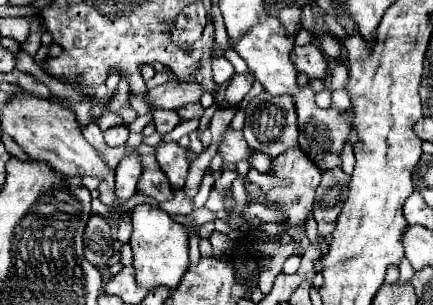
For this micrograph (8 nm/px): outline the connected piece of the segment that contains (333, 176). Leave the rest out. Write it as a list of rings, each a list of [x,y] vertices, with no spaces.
[[[330,168],[322,176],[312,210],[318,222],[318,236],[322,238],[326,238],[334,230],[336,216],[340,214],[340,204],[344,204],[344,200],[348,198],[348,180],[350,174],[346,174],[342,168]]]

